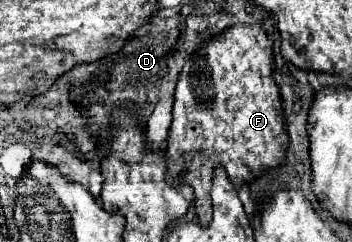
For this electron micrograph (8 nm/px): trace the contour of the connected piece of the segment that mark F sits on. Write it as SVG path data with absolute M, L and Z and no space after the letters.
M237 24L205 40L183 64L175 88L173 122L165 154L171 182L181 172L187 172L185 182L195 188L197 218L203 226L211 222L209 192L217 164L223 164L231 182L239 186L283 162L287 132L283 128L279 86L271 78L271 56L273 38L265 32L263 24Z

